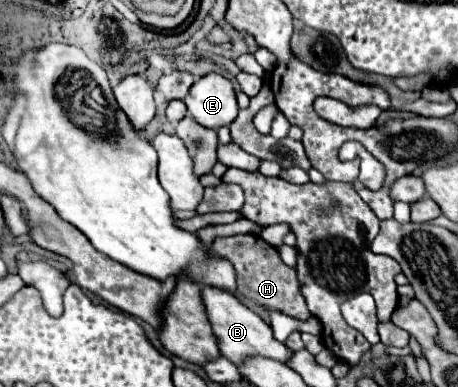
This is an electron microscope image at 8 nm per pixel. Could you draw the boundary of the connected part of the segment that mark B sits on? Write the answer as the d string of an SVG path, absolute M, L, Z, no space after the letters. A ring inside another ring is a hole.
M203 286L201 288L201 302L205 306L205 314L209 316L213 334L217 334L215 338L217 338L221 354L225 358L229 358L233 364L241 362L241 358L245 358L249 354L273 358L273 360L279 360L279 362L287 362L289 360L291 350L285 344L281 344L281 342L277 342L273 338L271 326L267 326L263 322L263 318L257 316L253 310L249 310L247 306L243 306L233 294L221 292L221 290L213 288L213 286Z

